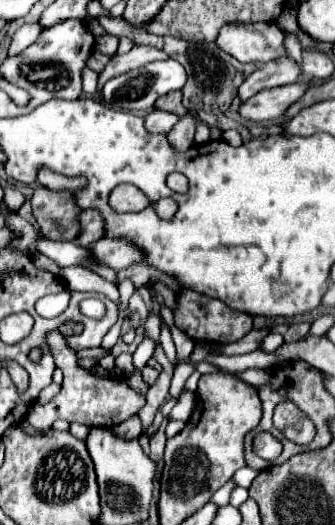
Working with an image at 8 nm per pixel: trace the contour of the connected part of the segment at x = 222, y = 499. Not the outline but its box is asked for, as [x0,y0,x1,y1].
[212,480,236,506]

